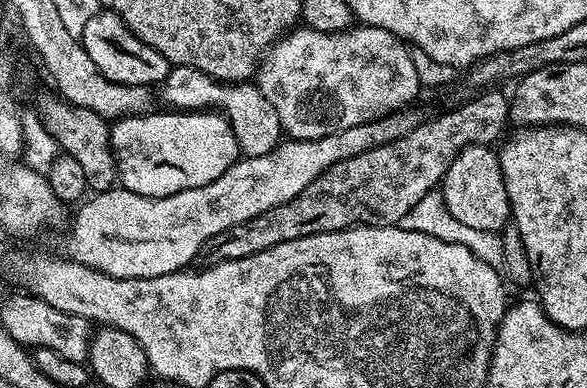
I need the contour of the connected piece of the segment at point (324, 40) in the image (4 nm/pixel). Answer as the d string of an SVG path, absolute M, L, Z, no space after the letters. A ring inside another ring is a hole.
M358 24L341 33L294 27L265 54L255 74L255 84L275 107L284 136L310 141L412 106L423 86L409 51L410 46L391 31L370 25Z

